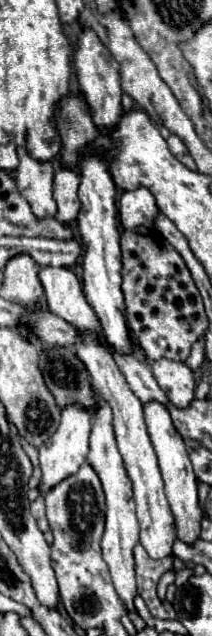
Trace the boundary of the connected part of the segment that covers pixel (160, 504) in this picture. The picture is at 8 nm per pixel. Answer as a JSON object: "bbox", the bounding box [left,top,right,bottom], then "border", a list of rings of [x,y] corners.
{"bbox":[39,267,177,559],"border":[[[39,267],[39,281],[45,289],[45,305],[51,313],[57,317],[63,317],[69,325],[73,325],[79,331],[79,339],[75,341],[75,351],[79,359],[85,363],[89,375],[93,377],[93,385],[99,391],[99,397],[111,407],[113,411],[113,429],[115,439],[119,445],[119,453],[123,457],[127,475],[133,483],[133,499],[137,507],[137,519],[141,525],[141,545],[147,551],[151,559],[165,559],[173,555],[173,543],[177,539],[175,533],[175,519],[171,515],[167,497],[163,493],[163,479],[157,465],[157,455],[153,451],[153,445],[147,435],[145,419],[143,419],[143,405],[139,399],[135,399],[135,393],[127,387],[127,381],[123,379],[123,373],[119,371],[111,351],[107,349],[107,343],[101,333],[101,323],[91,309],[91,305],[85,301],[83,289],[79,279],[71,269],[65,267]]]}

